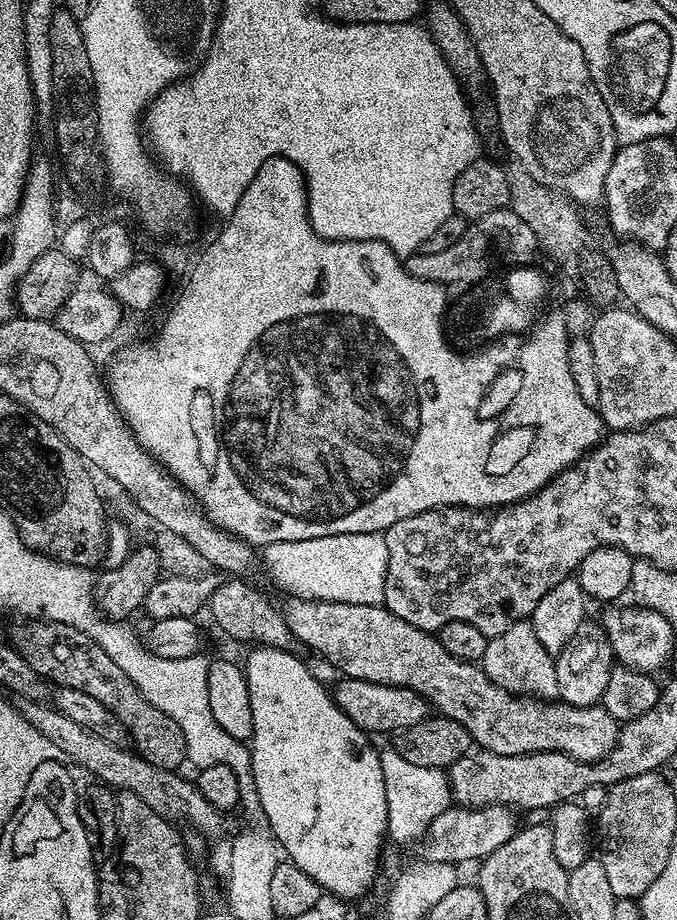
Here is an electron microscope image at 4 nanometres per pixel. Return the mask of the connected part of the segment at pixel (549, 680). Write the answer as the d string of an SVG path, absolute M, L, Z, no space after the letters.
M514 623L510 626L510 630L491 637L486 646L482 667L485 674L499 688L517 697L556 698L560 696L553 653L545 650L542 642L538 642L538 634L534 634L531 623Z

